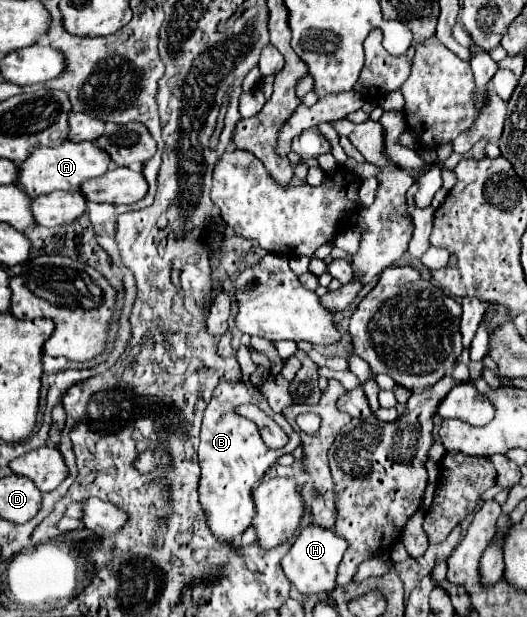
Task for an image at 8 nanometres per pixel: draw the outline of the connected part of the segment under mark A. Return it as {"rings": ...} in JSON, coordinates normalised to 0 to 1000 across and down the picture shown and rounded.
{"rings":[[[116,232],[104,238],[70,238],[40,267],[36,267],[36,287],[32,287],[32,303],[44,306],[59,323],[101,313],[112,306],[123,310],[146,310],[157,293],[192,287],[207,274],[207,251],[199,245],[184,241],[180,232]]]}

